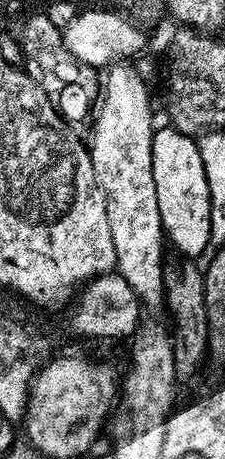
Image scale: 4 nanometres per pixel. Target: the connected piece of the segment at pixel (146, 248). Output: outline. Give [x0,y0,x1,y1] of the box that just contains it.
[89,63,165,306]

